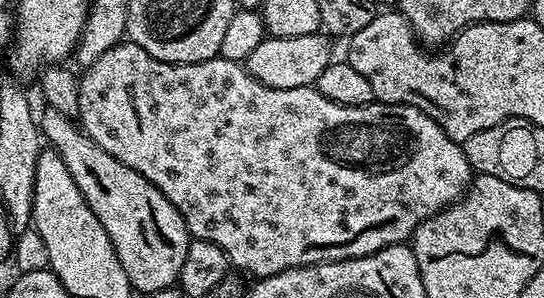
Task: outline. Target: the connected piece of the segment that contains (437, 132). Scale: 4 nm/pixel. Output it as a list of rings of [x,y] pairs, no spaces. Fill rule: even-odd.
[[[129,42],[117,44],[112,50],[100,54],[100,58],[96,58],[96,62],[89,65],[83,72],[86,73],[81,73],[78,81],[77,114],[77,119],[80,121],[82,131],[89,134],[92,138],[92,142],[96,142],[96,146],[101,146],[104,150],[108,150],[108,154],[112,154],[112,158],[124,162],[124,166],[132,166],[132,170],[136,170],[136,174],[148,178],[148,182],[152,182],[152,186],[156,186],[161,190],[164,194],[164,198],[168,198],[168,202],[172,202],[172,206],[176,206],[176,210],[180,210],[180,214],[186,223],[186,228],[190,231],[193,239],[212,242],[216,246],[220,246],[220,250],[224,250],[224,254],[228,254],[230,263],[235,269],[243,268],[243,270],[238,270],[241,270],[243,273],[251,272],[254,278],[280,274],[285,268],[299,268],[300,266],[312,266],[313,264],[327,264],[328,262],[336,262],[337,260],[360,258],[361,256],[367,256],[373,252],[384,250],[393,244],[401,244],[409,241],[411,237],[413,237],[416,229],[419,228],[429,216],[436,215],[436,213],[442,211],[442,209],[448,207],[450,204],[455,204],[457,200],[462,199],[462,197],[466,195],[467,188],[469,188],[472,183],[472,169],[468,158],[464,154],[461,143],[452,138],[448,138],[448,134],[444,134],[444,130],[439,124],[432,118],[428,118],[428,114],[416,110],[416,106],[408,106],[407,104],[379,104],[377,102],[365,104],[364,106],[341,104],[335,100],[329,100],[324,94],[320,94],[317,87],[314,86],[308,88],[289,88],[288,90],[264,86],[264,82],[260,82],[256,79],[255,76],[237,60],[215,58],[213,60],[205,60],[204,62],[196,62],[195,64],[169,64],[168,62],[160,62],[156,58],[152,58],[152,54],[148,54],[140,46]]]

